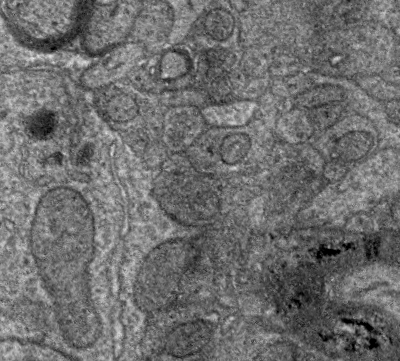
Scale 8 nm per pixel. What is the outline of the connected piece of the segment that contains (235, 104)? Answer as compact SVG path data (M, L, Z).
M237 98L228 103L208 103L201 108L201 114L208 127L241 127L251 120L258 108L258 100Z

